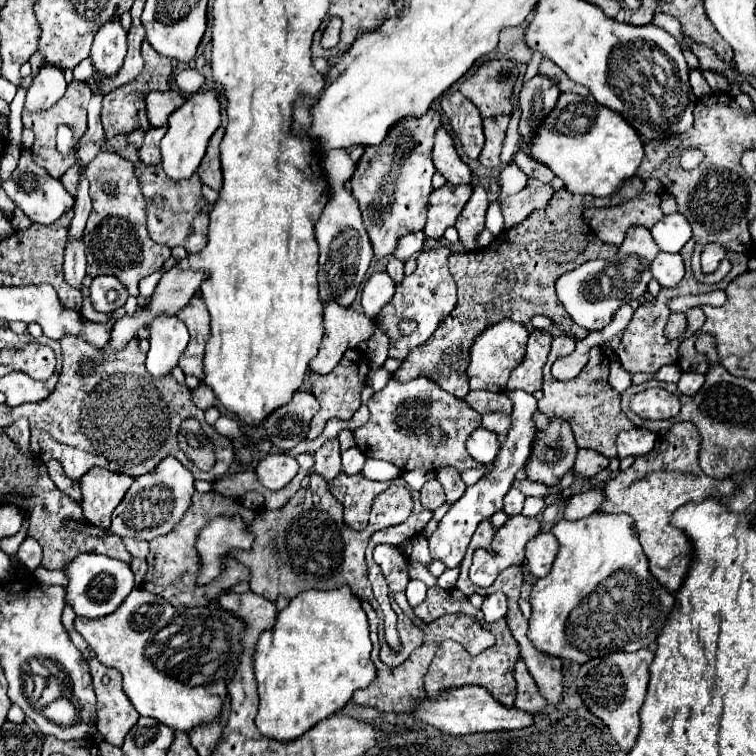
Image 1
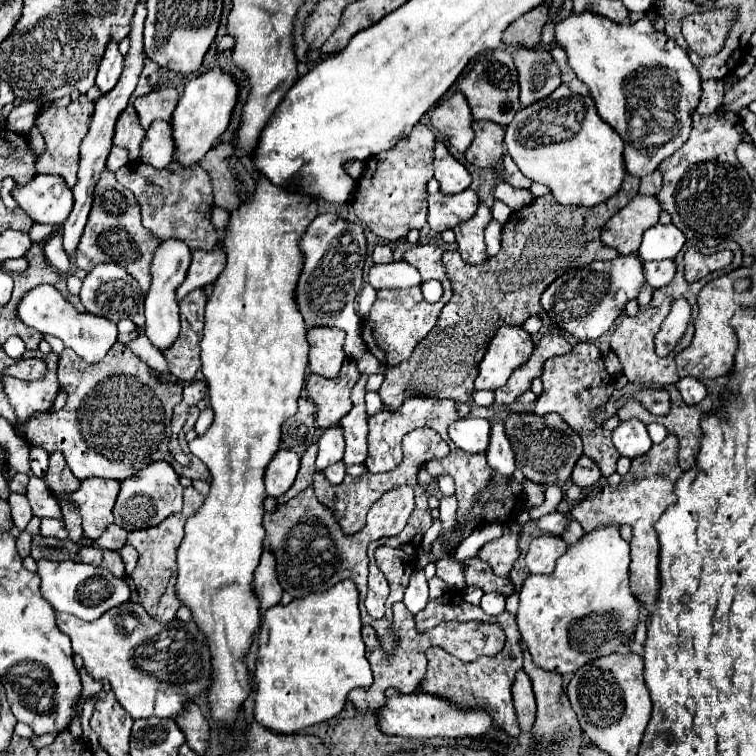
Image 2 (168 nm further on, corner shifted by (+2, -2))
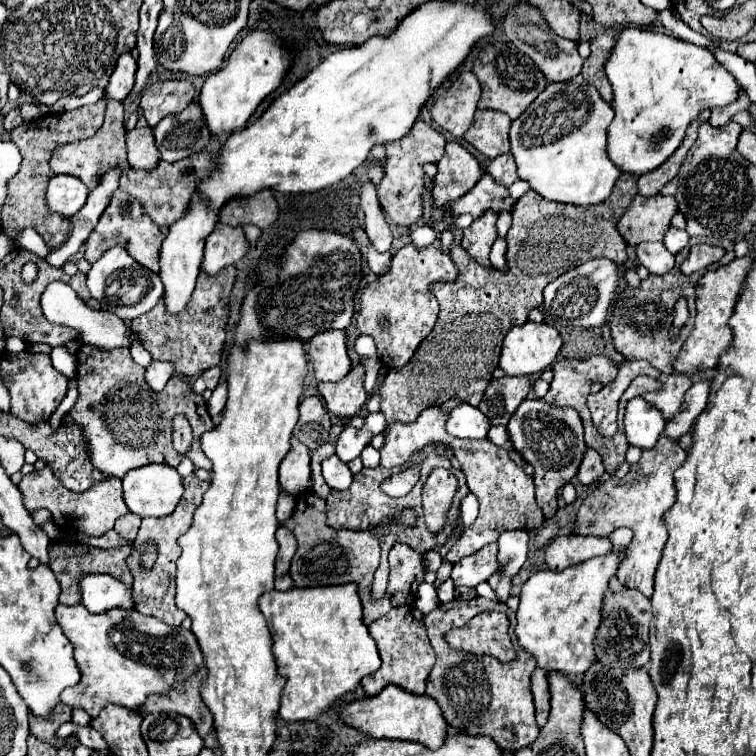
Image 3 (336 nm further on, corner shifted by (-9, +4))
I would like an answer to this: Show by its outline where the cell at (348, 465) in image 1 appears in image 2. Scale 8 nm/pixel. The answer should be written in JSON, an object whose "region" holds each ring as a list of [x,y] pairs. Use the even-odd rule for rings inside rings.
{"region":[[[339,461],[339,463],[335,463],[335,465],[329,465],[329,467],[325,467],[321,473],[325,475],[325,479],[327,479],[331,485],[339,485],[339,483],[343,481],[343,477],[345,477],[345,463]]]}

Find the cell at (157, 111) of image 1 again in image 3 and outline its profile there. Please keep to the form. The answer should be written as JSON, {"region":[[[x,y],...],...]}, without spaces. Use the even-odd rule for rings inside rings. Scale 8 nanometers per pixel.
{"region":[[[162,81],[144,89],[140,105],[150,127],[156,127],[160,119],[180,113],[190,101],[194,101],[194,87],[190,81]]]}

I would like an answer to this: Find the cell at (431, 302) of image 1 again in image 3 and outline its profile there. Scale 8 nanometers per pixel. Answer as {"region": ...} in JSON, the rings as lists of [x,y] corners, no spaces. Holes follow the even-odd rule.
{"region":[[[406,245],[398,253],[394,253],[392,269],[386,275],[378,277],[378,281],[364,287],[356,323],[360,333],[374,339],[384,367],[404,367],[410,361],[416,347],[430,335],[440,311],[430,285],[438,281],[454,281],[456,275],[456,265],[452,265],[452,257],[446,251],[438,249],[436,245],[424,249],[416,245]],[[382,321],[386,323],[386,327],[382,325]]]}

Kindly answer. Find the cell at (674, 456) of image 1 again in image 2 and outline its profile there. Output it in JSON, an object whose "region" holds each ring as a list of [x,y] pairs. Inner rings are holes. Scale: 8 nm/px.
{"region":[[[667,435],[665,441],[653,445],[649,453],[635,457],[631,461],[629,473],[621,479],[621,483],[613,489],[609,485],[593,487],[573,509],[571,515],[581,523],[585,533],[591,533],[601,527],[609,525],[631,525],[633,537],[631,537],[631,567],[629,567],[629,589],[635,595],[635,599],[647,607],[655,605],[657,589],[659,589],[659,541],[657,533],[653,533],[655,521],[663,515],[667,505],[673,505],[675,493],[673,485],[677,477],[683,473],[677,465],[677,437]]]}

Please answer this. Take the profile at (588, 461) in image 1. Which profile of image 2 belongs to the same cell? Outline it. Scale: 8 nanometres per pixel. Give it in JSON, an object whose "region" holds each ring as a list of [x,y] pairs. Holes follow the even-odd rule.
{"region":[[[581,455],[571,473],[571,481],[579,487],[589,487],[589,485],[597,483],[599,477],[601,477],[601,471],[597,469],[597,463],[593,463],[589,457]]]}

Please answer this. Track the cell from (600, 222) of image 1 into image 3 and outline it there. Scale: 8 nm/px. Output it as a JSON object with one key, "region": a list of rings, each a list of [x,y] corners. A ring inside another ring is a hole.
{"region":[[[636,195],[628,211],[620,217],[618,231],[632,247],[644,241],[660,241],[670,227],[672,215],[678,211],[674,197]]]}

